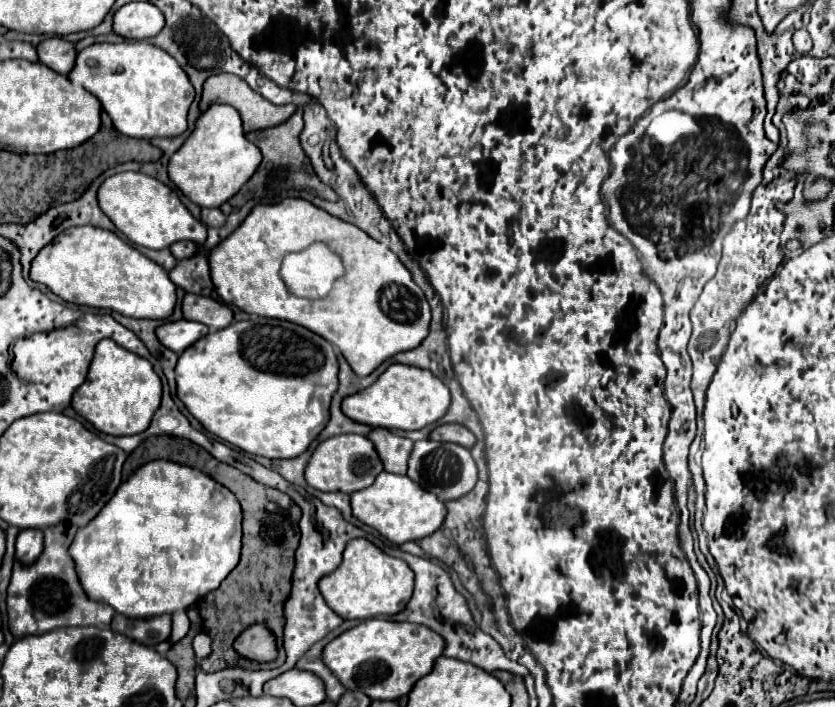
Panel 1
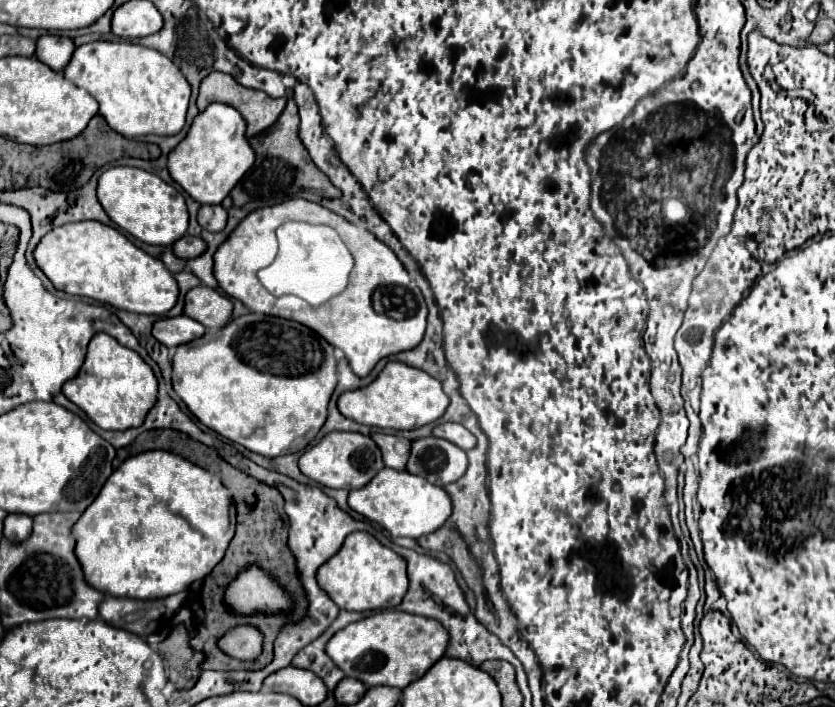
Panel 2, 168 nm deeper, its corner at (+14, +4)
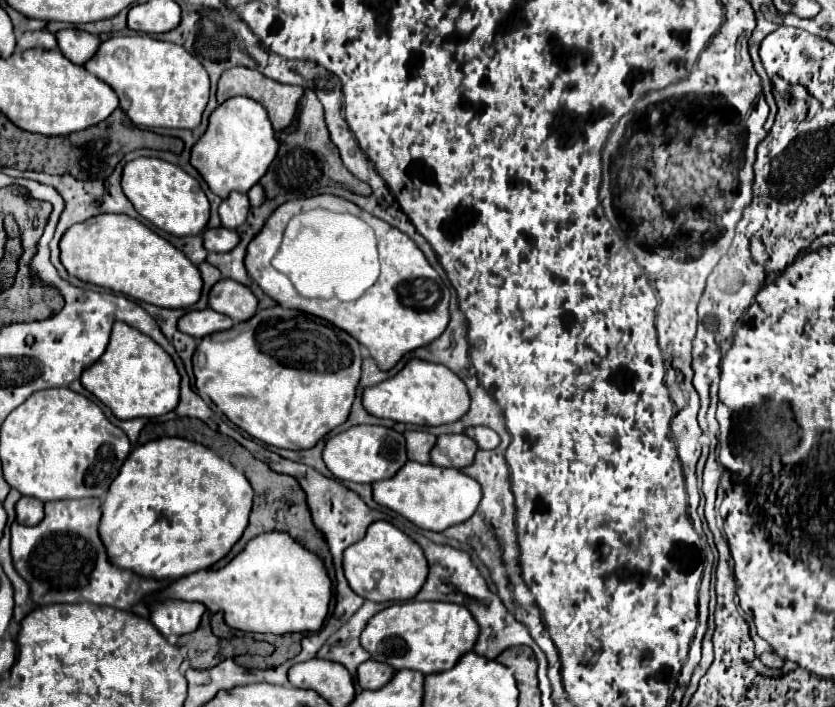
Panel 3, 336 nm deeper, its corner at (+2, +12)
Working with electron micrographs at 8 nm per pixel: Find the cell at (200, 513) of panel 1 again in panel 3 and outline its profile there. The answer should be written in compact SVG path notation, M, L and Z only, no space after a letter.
M159 438L135 448L101 504L99 536L109 562L143 578L175 580L211 568L243 536L253 488L213 450L183 438Z

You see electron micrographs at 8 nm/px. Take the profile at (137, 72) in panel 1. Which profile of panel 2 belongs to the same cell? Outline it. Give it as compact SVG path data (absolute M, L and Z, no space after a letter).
M91 42L75 50L65 78L87 90L99 102L99 114L127 138L147 134L177 134L185 126L191 86L181 70L163 54L135 42Z

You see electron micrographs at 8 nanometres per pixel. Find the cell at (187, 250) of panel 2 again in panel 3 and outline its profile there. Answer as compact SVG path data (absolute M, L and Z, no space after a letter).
M223 226L203 232L203 246L209 252L229 252L237 244L237 240L239 240L237 232L227 230Z

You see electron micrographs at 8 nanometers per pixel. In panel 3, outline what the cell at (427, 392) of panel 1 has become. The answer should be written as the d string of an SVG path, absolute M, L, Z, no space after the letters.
M411 358L401 372L363 390L363 408L377 418L415 426L441 426L459 420L469 410L469 392L463 380L443 364Z

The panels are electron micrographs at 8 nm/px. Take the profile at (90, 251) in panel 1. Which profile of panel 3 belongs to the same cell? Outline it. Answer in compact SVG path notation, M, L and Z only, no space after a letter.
M125 214L93 216L93 220L73 224L63 234L59 250L61 264L71 276L139 302L161 308L189 308L201 296L203 280L197 266L173 244Z

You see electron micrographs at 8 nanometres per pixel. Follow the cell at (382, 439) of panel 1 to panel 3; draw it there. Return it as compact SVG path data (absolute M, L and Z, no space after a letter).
M407 430L403 432L403 436L407 442L409 460L429 464L429 452L435 446L435 436L429 432L419 432L419 430Z

